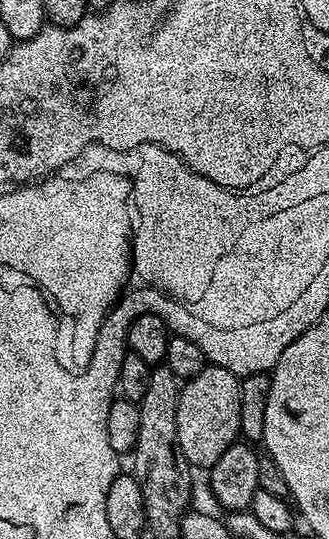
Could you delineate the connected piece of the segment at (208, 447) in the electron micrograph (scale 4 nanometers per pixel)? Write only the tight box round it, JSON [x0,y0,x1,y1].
[176,365,240,469]

